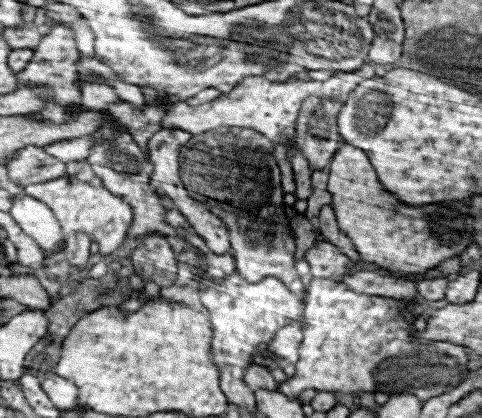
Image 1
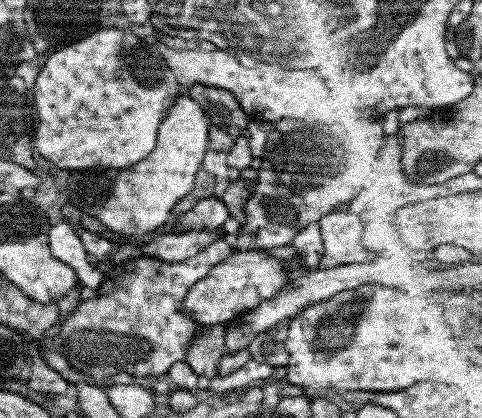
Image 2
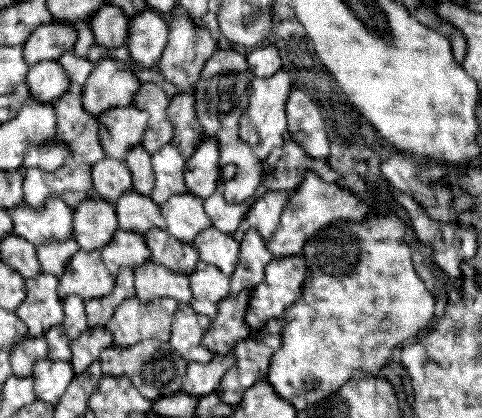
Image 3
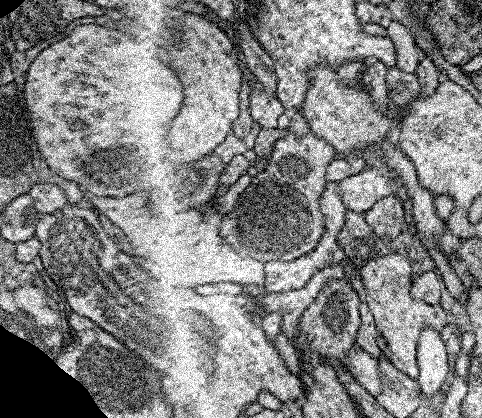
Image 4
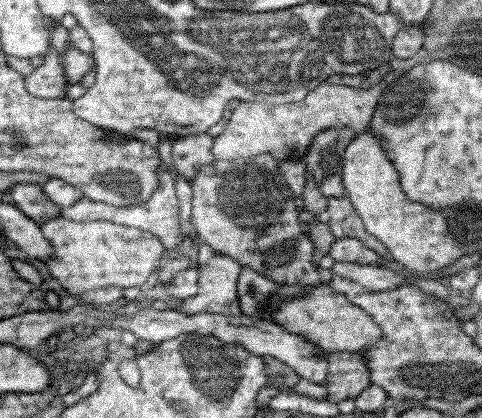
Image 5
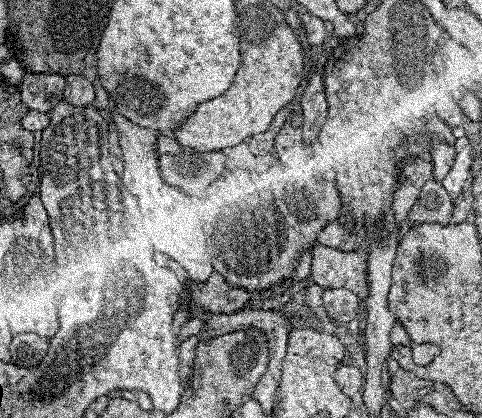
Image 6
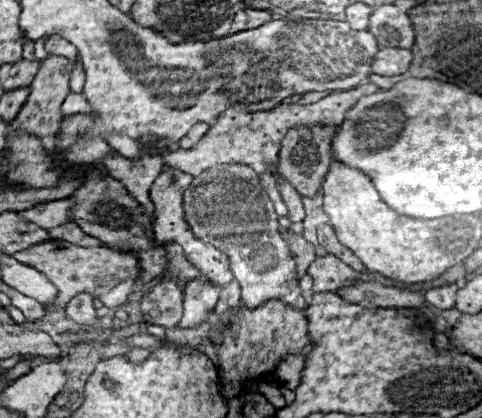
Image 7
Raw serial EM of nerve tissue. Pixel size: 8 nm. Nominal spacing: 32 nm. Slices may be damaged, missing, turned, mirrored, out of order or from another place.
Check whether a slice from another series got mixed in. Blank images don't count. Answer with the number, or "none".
3

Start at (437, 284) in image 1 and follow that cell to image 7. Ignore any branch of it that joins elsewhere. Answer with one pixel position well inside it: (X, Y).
(444, 298)

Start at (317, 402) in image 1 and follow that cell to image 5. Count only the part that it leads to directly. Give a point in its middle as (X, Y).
(372, 398)

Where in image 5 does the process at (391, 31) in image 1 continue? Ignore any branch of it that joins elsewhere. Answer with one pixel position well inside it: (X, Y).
(411, 3)

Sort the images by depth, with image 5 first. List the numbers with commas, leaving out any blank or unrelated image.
5, 2, 6, 4, 7, 1

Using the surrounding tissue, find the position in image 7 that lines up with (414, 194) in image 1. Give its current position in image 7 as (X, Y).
(424, 210)

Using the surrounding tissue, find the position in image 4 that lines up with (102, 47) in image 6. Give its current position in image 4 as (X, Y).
(41, 148)

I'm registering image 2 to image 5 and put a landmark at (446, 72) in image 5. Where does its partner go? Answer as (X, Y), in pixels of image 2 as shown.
(104, 37)

